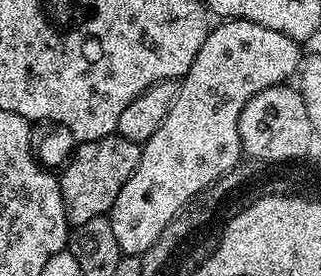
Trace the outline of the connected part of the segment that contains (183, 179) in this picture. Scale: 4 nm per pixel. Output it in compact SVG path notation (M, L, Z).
M223 19L218 24L216 29L214 26L208 32L205 43L201 43L201 51L197 51L197 59L193 59L193 67L189 67L189 71L179 81L179 94L177 95L177 103L173 103L173 111L169 111L165 123L161 123L161 127L157 127L153 139L149 139L141 147L141 159L137 163L137 171L133 171L133 175L129 175L125 187L121 187L121 192L117 195L117 203L113 203L109 216L113 223L113 235L117 238L120 254L128 257L139 257L145 251L149 251L149 247L153 247L153 243L157 243L157 235L161 235L161 231L165 231L165 227L169 227L169 219L177 216L179 210L185 208L194 197L198 196L201 190L208 189L218 177L223 177L233 166L239 164L243 153L243 144L239 134L239 120L245 103L249 103L249 99L253 99L253 95L257 95L274 85L282 85L288 79L294 78L301 68L300 42L289 39L289 35L281 35L281 31L269 31L269 27L261 27L252 21Z

